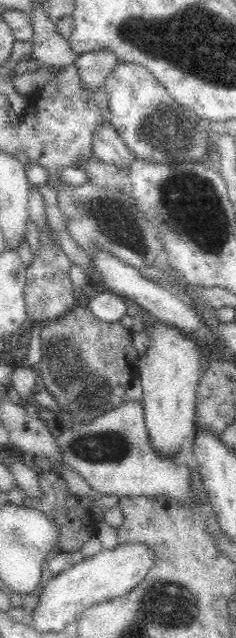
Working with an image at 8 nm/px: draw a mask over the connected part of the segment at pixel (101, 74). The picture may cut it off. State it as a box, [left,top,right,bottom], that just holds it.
[74,50,120,93]

